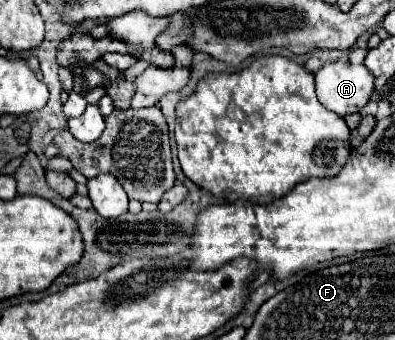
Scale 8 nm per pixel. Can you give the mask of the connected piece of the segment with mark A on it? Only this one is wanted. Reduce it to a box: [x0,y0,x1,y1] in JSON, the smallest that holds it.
[315,60,375,116]

